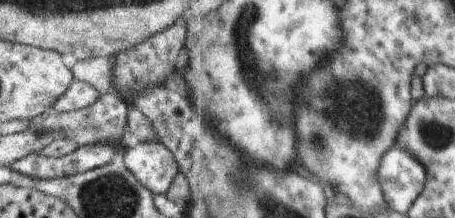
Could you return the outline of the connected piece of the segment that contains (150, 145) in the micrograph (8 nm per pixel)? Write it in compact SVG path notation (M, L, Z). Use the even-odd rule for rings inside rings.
M156 141L140 142L123 152L123 163L153 194L165 194L179 168L167 146Z

